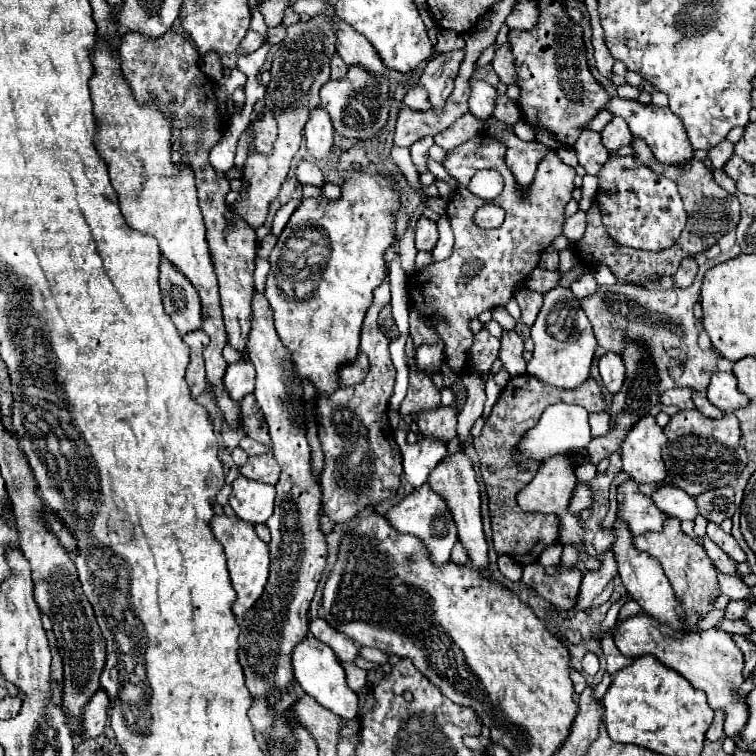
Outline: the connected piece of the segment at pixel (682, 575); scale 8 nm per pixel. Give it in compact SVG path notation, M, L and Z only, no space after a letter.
M669 517L669 521L665 521L665 529L661 533L645 533L641 537L635 537L633 545L639 551L655 557L661 563L667 579L671 581L671 587L675 591L679 605L685 609L683 629L687 629L687 631L697 629L697 621L715 609L715 601L721 595L719 581L717 581L717 569L715 569L713 561L709 559L709 555L705 553L703 545L699 541L691 539L689 535L685 535L681 531L679 519L675 519L675 517Z

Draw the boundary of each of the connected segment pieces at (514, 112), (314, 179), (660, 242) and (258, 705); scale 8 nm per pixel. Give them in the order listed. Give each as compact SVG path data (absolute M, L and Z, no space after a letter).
M499 95L497 97L497 103L495 103L495 111L493 111L493 117L507 123L507 125L515 125L521 115L521 111L517 109L517 103L513 103L507 95Z
M309 159L297 163L295 175L297 175L297 181L299 183L309 183L309 185L315 185L315 187L319 187L319 185L325 183L321 169L313 161L309 161Z
M611 155L601 167L597 179L599 189L595 203L601 209L601 217L603 223L607 223L607 233L611 239L623 243L625 247L645 251L661 251L677 241L685 227L687 213L675 181L649 169L635 155Z
M265 697L253 701L253 705L249 709L249 719L251 719L255 733L263 733L269 725L273 725L273 717L267 713L267 699Z

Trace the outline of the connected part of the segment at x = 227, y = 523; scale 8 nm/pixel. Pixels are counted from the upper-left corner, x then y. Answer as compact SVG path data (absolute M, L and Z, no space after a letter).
M215 515L211 521L211 531L225 549L227 569L231 575L233 589L237 591L237 599L233 603L233 613L235 613L235 617L243 617L265 591L265 583L269 579L269 547L265 541L261 541L257 537L253 525L237 519L237 517L227 517L227 515L217 517Z

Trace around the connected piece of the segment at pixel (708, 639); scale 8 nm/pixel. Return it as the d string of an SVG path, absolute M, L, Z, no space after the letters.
M639 613L635 617L629 617L619 623L617 633L613 635L619 651L629 657L641 657L641 655L655 655L663 665L675 669L681 673L695 689L701 689L707 693L707 701L715 711L725 713L725 735L727 737L739 737L739 733L747 725L749 707L745 697L737 697L737 687L741 687L743 679L743 651L733 643L733 635L711 627L707 631L693 631L693 633L679 633L667 625L661 625L653 617Z

